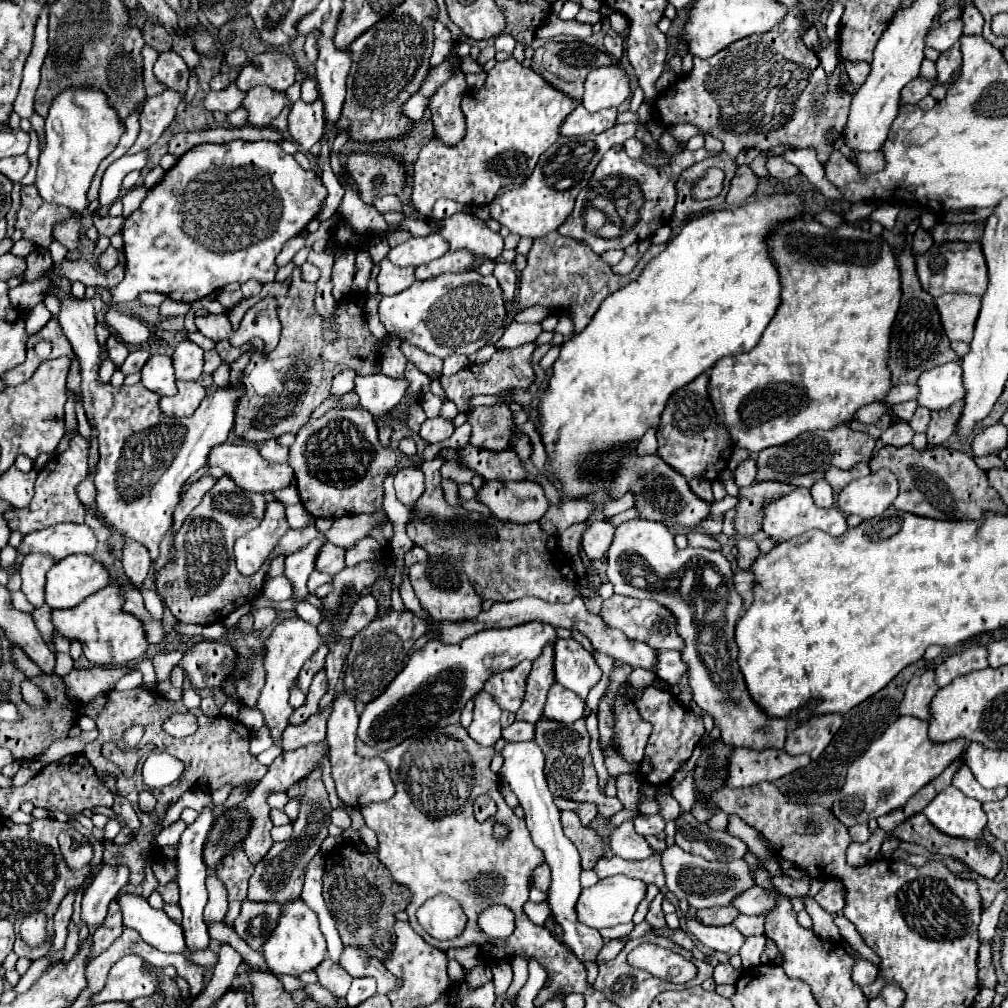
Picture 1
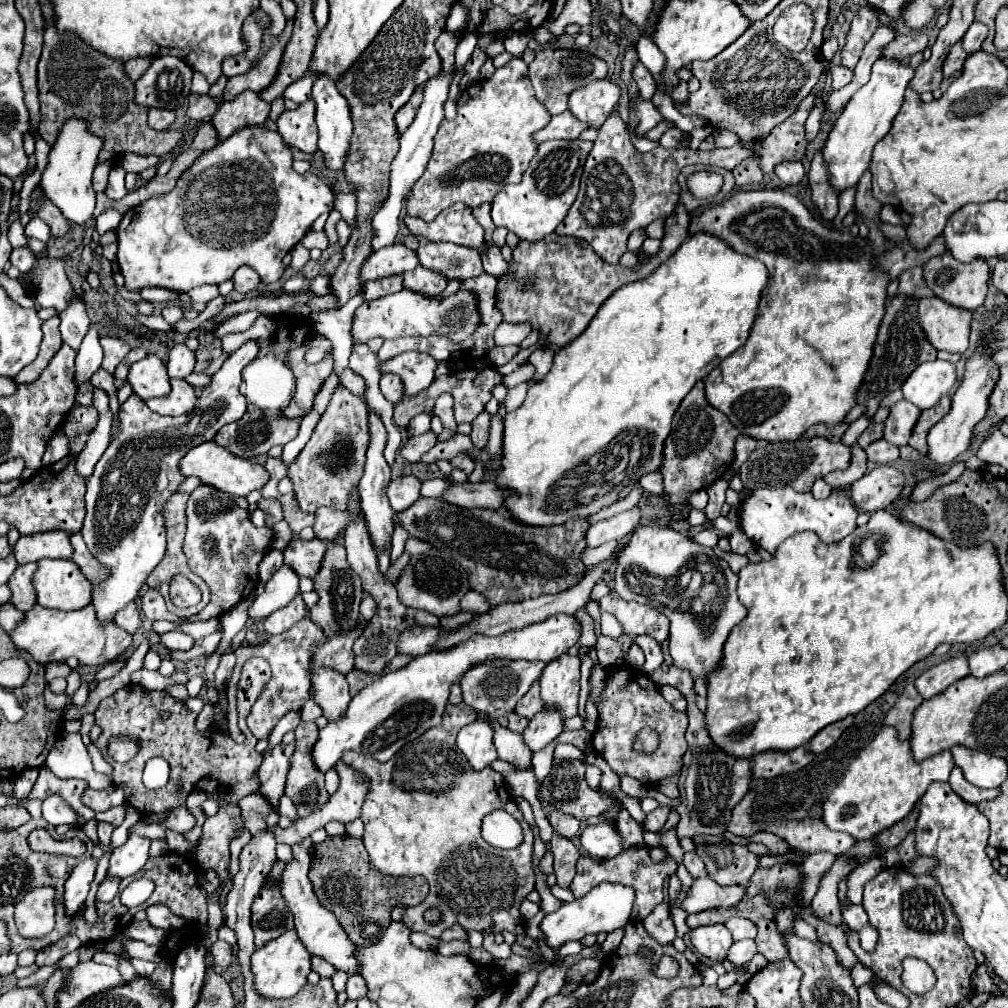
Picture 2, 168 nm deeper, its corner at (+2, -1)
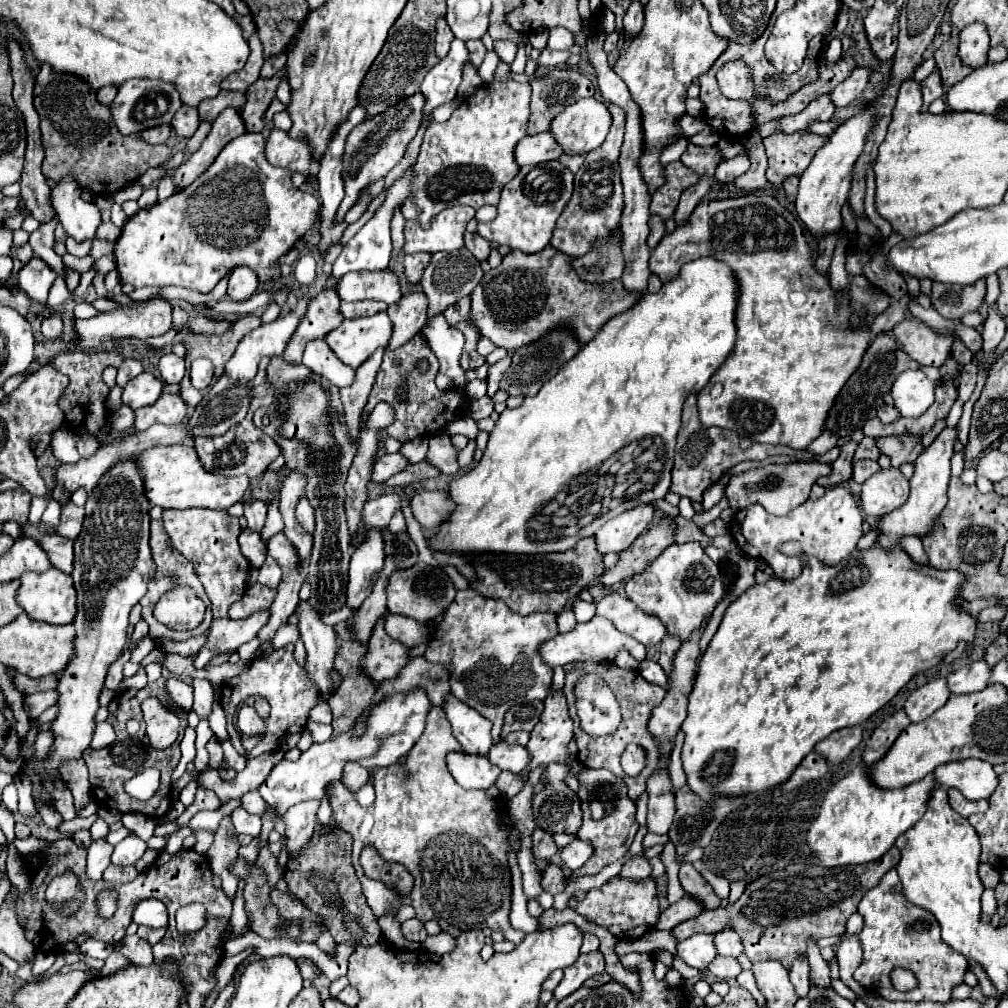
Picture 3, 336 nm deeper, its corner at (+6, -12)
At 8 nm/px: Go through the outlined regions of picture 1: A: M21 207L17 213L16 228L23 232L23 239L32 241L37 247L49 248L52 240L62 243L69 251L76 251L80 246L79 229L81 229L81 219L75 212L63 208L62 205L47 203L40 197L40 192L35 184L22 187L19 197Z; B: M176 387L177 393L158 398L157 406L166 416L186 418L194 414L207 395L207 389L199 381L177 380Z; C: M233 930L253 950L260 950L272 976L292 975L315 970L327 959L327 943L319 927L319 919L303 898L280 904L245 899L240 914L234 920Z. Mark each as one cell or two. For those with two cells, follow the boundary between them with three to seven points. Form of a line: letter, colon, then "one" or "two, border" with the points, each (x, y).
A: two, border (77, 216), (68, 216), (53, 225), (52, 234), (55, 239)
B: one
C: two, border (283, 904), (282, 914), (278, 919), (278, 923), (263, 942), (260, 950)

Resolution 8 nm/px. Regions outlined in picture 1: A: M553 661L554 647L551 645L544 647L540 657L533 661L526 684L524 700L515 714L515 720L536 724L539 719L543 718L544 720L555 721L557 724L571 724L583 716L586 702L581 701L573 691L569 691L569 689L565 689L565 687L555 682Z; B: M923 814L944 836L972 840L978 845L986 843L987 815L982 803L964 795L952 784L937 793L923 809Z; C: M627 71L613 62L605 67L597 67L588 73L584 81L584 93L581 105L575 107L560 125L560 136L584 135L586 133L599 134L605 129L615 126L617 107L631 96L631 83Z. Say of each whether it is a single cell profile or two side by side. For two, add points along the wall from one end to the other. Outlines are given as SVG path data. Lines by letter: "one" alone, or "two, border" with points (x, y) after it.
A: two, border (555, 682), (548, 689), (541, 712), (542, 717)
B: one
C: two, border (581, 105), (590, 112), (611, 107), (616, 108)

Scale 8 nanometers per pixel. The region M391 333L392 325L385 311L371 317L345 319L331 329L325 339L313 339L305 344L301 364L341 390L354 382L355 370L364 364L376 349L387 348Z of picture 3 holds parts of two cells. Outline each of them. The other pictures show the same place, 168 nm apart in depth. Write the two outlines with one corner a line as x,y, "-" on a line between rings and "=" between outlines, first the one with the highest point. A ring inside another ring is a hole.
385,311
371,317
345,319
326,335
326,344
346,365
356,370
378,348
387,348
392,333
=
313,339
305,344
301,364
340,390
354,382
355,370
336,357
325,339

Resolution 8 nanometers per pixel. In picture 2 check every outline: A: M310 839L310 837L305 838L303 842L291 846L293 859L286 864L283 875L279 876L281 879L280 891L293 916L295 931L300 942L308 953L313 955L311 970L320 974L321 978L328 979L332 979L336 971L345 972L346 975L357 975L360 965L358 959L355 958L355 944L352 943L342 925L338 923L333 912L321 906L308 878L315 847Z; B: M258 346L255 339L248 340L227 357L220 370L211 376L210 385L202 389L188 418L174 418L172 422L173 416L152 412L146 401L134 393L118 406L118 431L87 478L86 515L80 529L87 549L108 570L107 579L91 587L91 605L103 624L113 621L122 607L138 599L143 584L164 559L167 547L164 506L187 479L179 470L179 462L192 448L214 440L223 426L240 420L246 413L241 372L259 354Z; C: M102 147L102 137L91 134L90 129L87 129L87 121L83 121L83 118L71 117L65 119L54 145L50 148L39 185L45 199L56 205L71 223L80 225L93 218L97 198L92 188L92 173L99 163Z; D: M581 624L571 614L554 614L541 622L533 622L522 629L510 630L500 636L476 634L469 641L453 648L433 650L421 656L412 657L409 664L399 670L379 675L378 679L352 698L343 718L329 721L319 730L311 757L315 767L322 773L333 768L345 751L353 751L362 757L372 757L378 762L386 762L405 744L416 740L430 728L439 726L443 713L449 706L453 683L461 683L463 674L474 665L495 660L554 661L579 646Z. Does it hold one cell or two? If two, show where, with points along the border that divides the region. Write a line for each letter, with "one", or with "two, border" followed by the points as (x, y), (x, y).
A: two, border (313, 956), (319, 955), (323, 957), (336, 970)
B: one
C: one
D: one

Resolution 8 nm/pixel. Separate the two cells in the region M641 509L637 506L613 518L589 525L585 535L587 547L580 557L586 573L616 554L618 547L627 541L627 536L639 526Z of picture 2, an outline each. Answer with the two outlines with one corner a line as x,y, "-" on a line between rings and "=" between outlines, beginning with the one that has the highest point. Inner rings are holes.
640,506
621,512
613,518
602,520
589,525
585,535
588,547
602,546
610,540
615,540
621,545
627,541
627,536
639,526
641,521
=
610,540
610,542
602,544
602,546
587,546
580,557
585,565
585,572
587,573
591,568
594,568
594,566
610,559
614,554
616,554
620,545
621,544
615,540

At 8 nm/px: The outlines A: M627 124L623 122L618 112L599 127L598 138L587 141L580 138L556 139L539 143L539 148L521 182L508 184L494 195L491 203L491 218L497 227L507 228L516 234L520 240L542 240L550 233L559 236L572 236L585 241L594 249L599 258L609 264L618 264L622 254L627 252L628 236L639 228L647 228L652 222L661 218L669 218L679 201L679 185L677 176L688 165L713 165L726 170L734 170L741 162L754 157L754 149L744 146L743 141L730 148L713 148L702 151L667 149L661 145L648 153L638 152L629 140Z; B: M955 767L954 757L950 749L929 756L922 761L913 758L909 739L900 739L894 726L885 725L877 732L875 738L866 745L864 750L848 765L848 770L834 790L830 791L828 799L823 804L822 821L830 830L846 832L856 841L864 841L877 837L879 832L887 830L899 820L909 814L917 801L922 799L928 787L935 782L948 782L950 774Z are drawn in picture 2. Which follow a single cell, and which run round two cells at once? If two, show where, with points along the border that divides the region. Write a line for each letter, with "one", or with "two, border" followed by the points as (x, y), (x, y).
A: two, border (594, 141), (583, 164), (577, 194), (567, 212), (557, 224), (555, 232)
B: one

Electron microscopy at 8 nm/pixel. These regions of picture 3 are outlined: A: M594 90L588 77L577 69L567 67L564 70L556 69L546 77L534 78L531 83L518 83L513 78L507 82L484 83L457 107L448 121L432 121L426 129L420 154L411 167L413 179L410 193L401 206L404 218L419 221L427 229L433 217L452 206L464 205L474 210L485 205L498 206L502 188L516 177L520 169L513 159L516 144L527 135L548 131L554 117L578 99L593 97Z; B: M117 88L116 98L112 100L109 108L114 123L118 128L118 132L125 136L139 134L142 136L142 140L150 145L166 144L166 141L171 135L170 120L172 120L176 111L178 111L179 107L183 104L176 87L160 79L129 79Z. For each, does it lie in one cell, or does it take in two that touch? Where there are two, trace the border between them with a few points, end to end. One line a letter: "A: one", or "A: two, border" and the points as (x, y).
A: two, border (531, 83), (529, 114), (526, 122), (527, 134)
B: two, border (169, 124), (162, 123), (145, 128), (139, 134)

